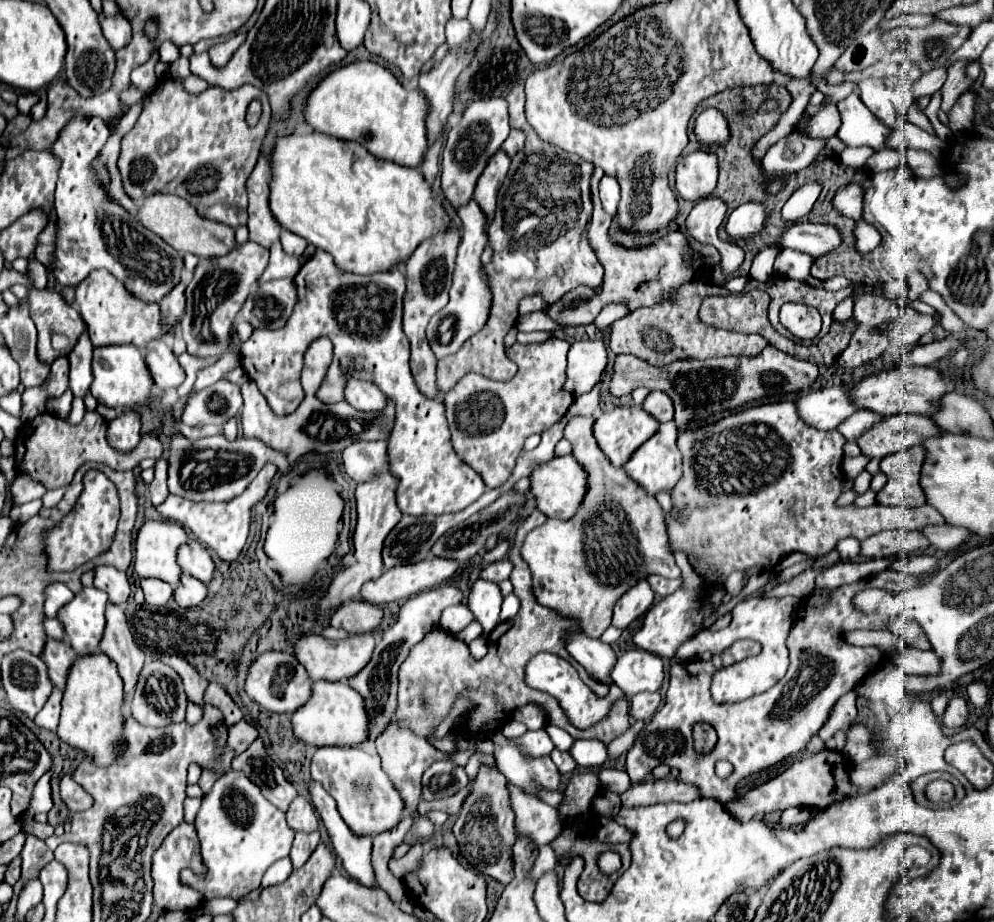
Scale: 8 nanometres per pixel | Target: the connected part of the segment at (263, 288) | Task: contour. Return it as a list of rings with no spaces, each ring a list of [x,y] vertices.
[[[274,279],[258,285],[242,305],[242,317],[256,329],[280,329],[296,303],[292,279]]]

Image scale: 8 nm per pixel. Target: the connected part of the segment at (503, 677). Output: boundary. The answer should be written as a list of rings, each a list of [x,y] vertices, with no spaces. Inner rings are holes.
[[[520,531],[514,539],[514,545],[510,549],[508,559],[514,563],[514,571],[510,575],[510,581],[514,585],[514,593],[518,597],[522,597],[522,607],[518,611],[518,615],[512,621],[500,623],[488,637],[488,655],[484,659],[472,659],[470,649],[464,641],[458,641],[456,637],[448,633],[448,631],[434,631],[428,633],[420,643],[416,643],[414,649],[410,649],[408,659],[402,663],[400,667],[400,705],[398,705],[398,719],[404,727],[410,727],[416,735],[426,737],[432,727],[436,727],[450,711],[452,703],[464,695],[468,699],[474,701],[474,709],[468,713],[468,723],[466,729],[468,733],[480,737],[486,735],[486,731],[494,725],[488,723],[504,723],[508,709],[512,707],[520,707],[526,703],[534,703],[538,707],[542,707],[548,715],[548,723],[568,731],[574,739],[598,739],[602,743],[610,743],[612,739],[616,739],[618,735],[622,735],[624,731],[630,727],[629,706],[627,700],[623,697],[617,700],[604,721],[600,721],[586,729],[580,731],[576,727],[570,727],[566,715],[560,711],[558,701],[548,693],[542,691],[534,691],[524,683],[524,667],[526,663],[540,651],[548,651],[554,653],[562,659],[570,659],[570,665],[574,665],[574,669],[578,669],[580,679],[584,683],[588,683],[588,687],[598,695],[604,697],[608,693],[608,687],[604,683],[598,683],[596,679],[590,679],[590,675],[586,673],[586,669],[574,659],[570,657],[570,653],[566,651],[564,639],[562,639],[562,631],[570,631],[574,627],[578,627],[578,623],[574,619],[566,619],[560,617],[556,611],[540,605],[536,601],[536,597],[532,595],[532,577],[530,577],[530,569],[526,565],[526,561],[520,557],[520,545],[522,539],[526,535]],[[494,697],[498,699],[498,703],[494,705]]]

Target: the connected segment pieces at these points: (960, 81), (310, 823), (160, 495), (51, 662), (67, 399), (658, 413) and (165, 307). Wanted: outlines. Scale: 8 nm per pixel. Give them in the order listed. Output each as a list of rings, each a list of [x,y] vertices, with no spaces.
[[[952,63],[948,67],[948,79],[940,89],[940,93],[942,93],[942,111],[946,111],[946,113],[954,107],[954,103],[960,99],[960,95],[970,91],[970,87],[974,85],[974,81],[966,75],[966,65],[968,63]]]
[[[298,795],[298,797],[290,803],[286,815],[288,815],[288,825],[290,825],[294,831],[312,833],[312,831],[318,829],[316,809],[314,809],[314,805],[312,805],[306,797],[302,797],[302,795]]]
[[[160,459],[156,463],[156,467],[154,467],[156,473],[154,473],[154,481],[150,483],[150,499],[152,499],[154,505],[160,505],[166,499],[166,495],[168,495],[168,487],[166,487],[166,467],[168,467],[168,463],[164,459]]]
[[[48,639],[46,647],[44,647],[44,653],[42,653],[42,659],[44,663],[48,665],[48,673],[50,673],[50,679],[52,683],[64,691],[64,685],[66,685],[66,675],[74,663],[78,655],[74,655],[74,649],[64,643],[64,641],[54,641],[54,639]]]
[[[67,389],[59,398],[46,399],[46,410],[60,419],[68,419],[72,409],[72,399],[74,395],[70,389]]]
[[[652,391],[652,393],[644,399],[642,407],[644,407],[644,411],[648,411],[654,419],[658,419],[660,423],[672,421],[672,417],[674,417],[672,401],[670,401],[670,397],[668,397],[666,393],[662,393],[662,391]]]
[[[178,283],[178,287],[174,287],[174,291],[170,291],[170,295],[166,295],[166,299],[162,299],[162,303],[160,303],[164,321],[168,325],[168,331],[176,331],[176,327],[180,323],[180,317],[182,317],[182,311],[184,311],[184,303],[186,303],[184,289],[186,289],[186,285]]]

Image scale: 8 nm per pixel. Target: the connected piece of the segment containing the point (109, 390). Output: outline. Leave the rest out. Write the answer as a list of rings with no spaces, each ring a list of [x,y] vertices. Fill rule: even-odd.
[[[112,345],[112,347],[96,347],[92,359],[94,383],[90,393],[104,405],[116,407],[134,407],[134,405],[148,405],[152,399],[152,375],[144,361],[144,355],[130,345]]]

